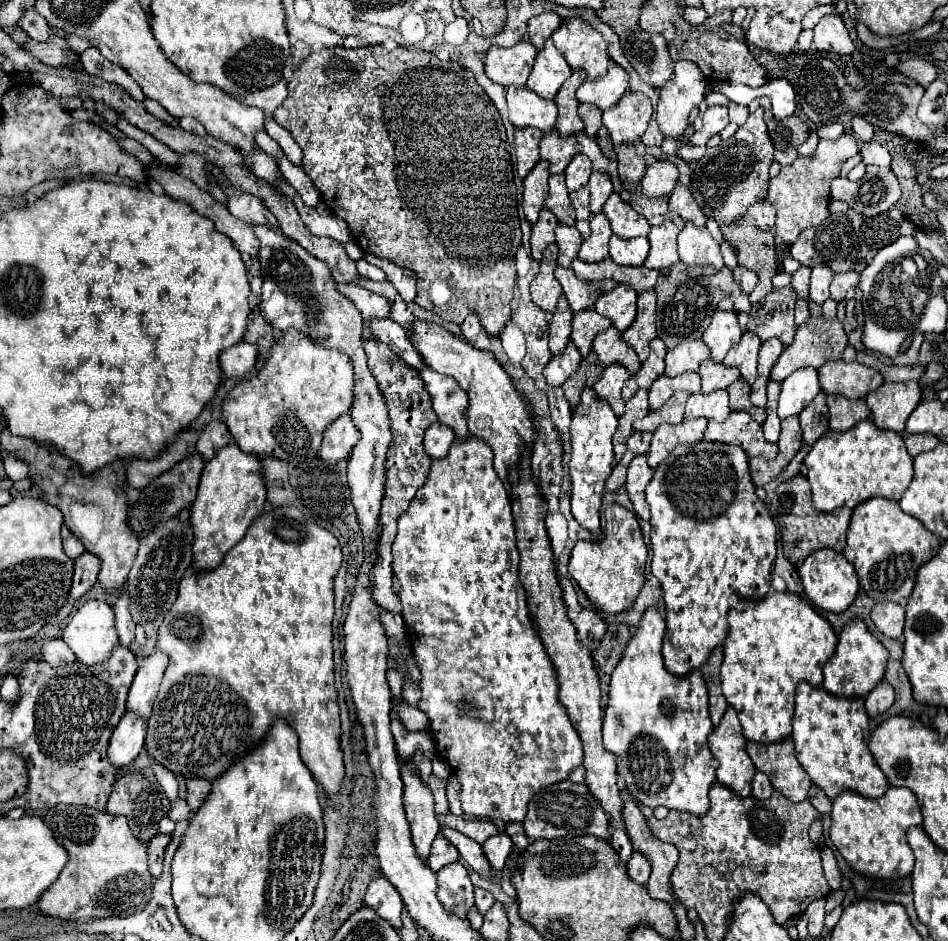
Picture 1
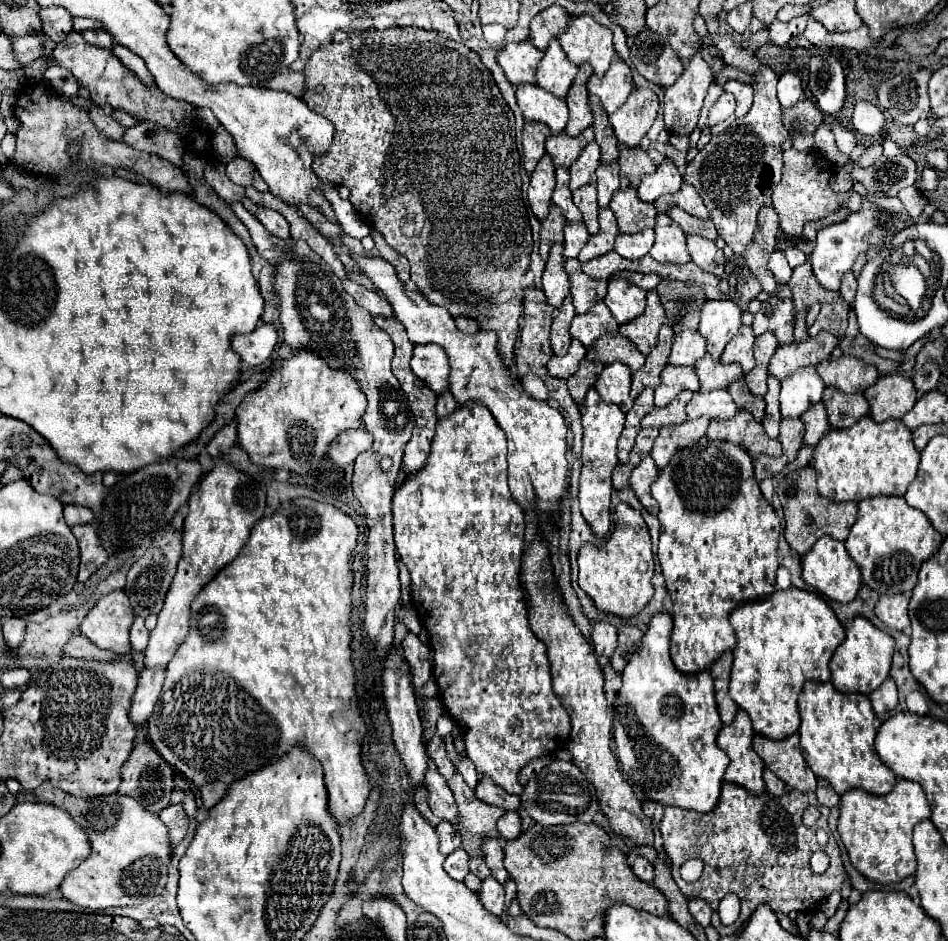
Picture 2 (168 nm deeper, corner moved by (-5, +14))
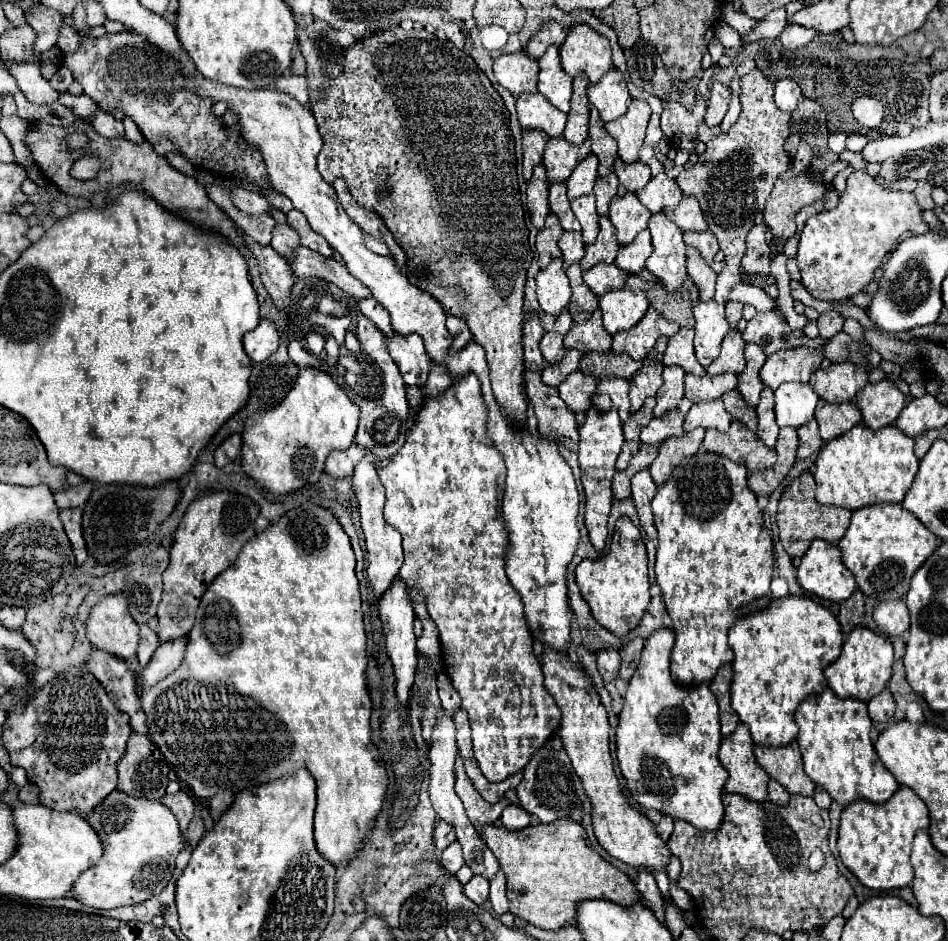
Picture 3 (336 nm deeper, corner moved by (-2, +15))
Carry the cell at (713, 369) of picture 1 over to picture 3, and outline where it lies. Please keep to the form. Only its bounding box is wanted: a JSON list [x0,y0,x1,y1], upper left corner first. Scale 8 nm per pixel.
[685,372,737,402]

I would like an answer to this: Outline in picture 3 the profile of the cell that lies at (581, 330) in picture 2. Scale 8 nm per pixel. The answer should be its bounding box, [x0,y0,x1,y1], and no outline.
[563,308,611,352]

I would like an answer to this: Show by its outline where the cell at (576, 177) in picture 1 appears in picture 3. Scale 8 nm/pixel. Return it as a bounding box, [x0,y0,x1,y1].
[567,156,597,198]

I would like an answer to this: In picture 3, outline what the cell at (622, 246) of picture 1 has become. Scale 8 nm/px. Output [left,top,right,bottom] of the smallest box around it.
[615,230,653,274]

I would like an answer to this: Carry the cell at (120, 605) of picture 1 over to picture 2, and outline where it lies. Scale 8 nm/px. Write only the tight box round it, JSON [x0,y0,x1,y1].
[130,617,150,651]

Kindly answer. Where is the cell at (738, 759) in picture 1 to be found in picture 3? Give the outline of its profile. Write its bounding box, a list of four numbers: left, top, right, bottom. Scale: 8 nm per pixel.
[719,724,769,802]

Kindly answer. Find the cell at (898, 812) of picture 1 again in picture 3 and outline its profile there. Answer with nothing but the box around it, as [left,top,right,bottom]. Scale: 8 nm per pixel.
[837,786,929,890]

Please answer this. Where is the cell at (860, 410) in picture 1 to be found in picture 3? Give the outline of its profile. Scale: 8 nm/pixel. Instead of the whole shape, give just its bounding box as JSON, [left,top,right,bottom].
[815,400,861,442]

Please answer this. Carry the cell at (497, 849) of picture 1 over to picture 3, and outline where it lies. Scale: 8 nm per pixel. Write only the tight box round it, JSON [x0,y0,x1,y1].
[501,806,531,830]

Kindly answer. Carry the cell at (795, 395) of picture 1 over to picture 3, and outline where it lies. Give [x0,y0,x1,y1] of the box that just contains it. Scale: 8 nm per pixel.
[775,382,819,428]

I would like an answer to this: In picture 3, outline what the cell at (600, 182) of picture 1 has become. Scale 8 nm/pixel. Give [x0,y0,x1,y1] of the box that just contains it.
[595,172,619,216]

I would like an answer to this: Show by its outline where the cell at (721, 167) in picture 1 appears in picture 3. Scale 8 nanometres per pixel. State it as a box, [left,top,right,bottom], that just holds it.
[677,70,791,304]

